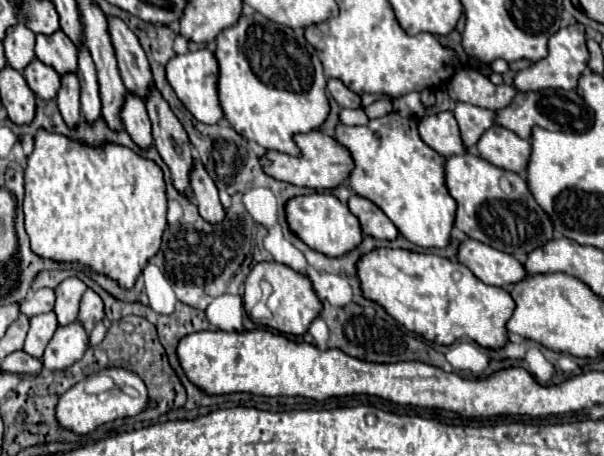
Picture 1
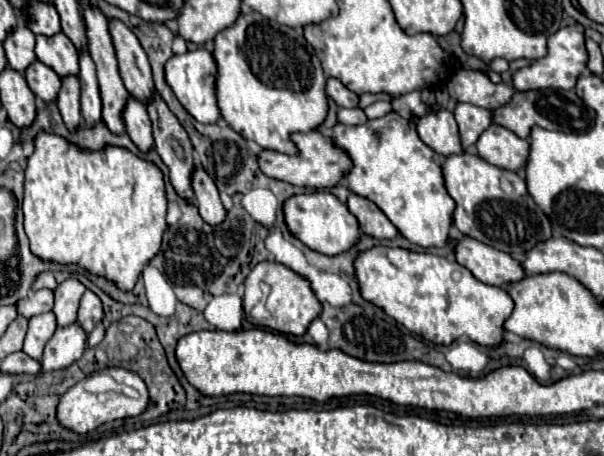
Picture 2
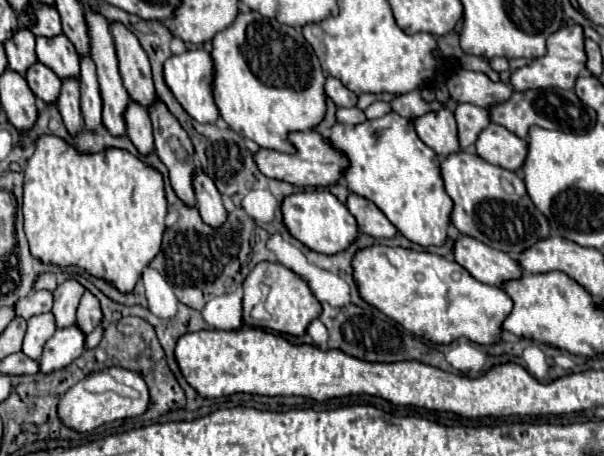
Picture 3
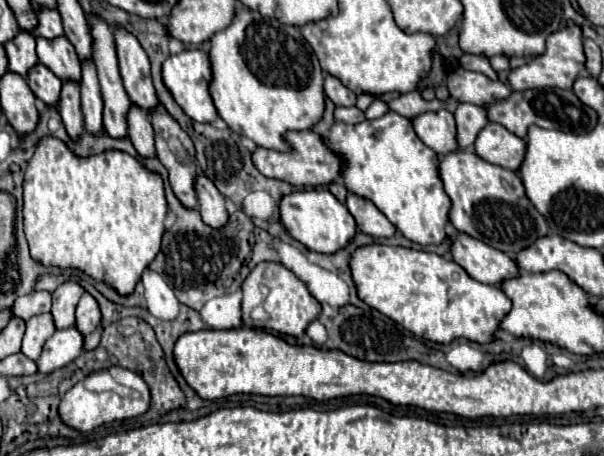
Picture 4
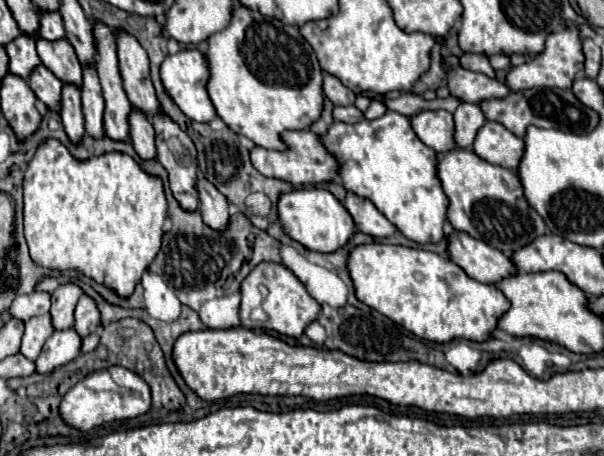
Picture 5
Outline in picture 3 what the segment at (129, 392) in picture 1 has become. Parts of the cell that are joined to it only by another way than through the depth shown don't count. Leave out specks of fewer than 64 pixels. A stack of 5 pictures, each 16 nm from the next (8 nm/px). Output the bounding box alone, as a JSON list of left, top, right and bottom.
[58,368,150,432]

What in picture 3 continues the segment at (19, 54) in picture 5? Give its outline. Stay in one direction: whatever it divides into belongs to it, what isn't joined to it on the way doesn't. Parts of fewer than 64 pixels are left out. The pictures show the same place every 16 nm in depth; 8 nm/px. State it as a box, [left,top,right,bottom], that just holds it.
[4,26,38,74]

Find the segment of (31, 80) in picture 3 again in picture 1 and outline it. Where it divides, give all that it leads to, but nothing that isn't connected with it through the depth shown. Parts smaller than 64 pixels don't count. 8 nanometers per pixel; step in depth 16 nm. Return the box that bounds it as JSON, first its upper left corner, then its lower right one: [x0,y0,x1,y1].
[24,58,60,100]

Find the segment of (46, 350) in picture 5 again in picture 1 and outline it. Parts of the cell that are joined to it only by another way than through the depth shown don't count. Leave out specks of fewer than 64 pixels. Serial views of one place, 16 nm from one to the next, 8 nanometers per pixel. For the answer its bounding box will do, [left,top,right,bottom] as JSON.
[42,320,88,370]

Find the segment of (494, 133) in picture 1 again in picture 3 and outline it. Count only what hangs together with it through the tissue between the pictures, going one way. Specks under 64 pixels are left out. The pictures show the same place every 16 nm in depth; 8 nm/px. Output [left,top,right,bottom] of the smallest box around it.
[476,124,528,170]

